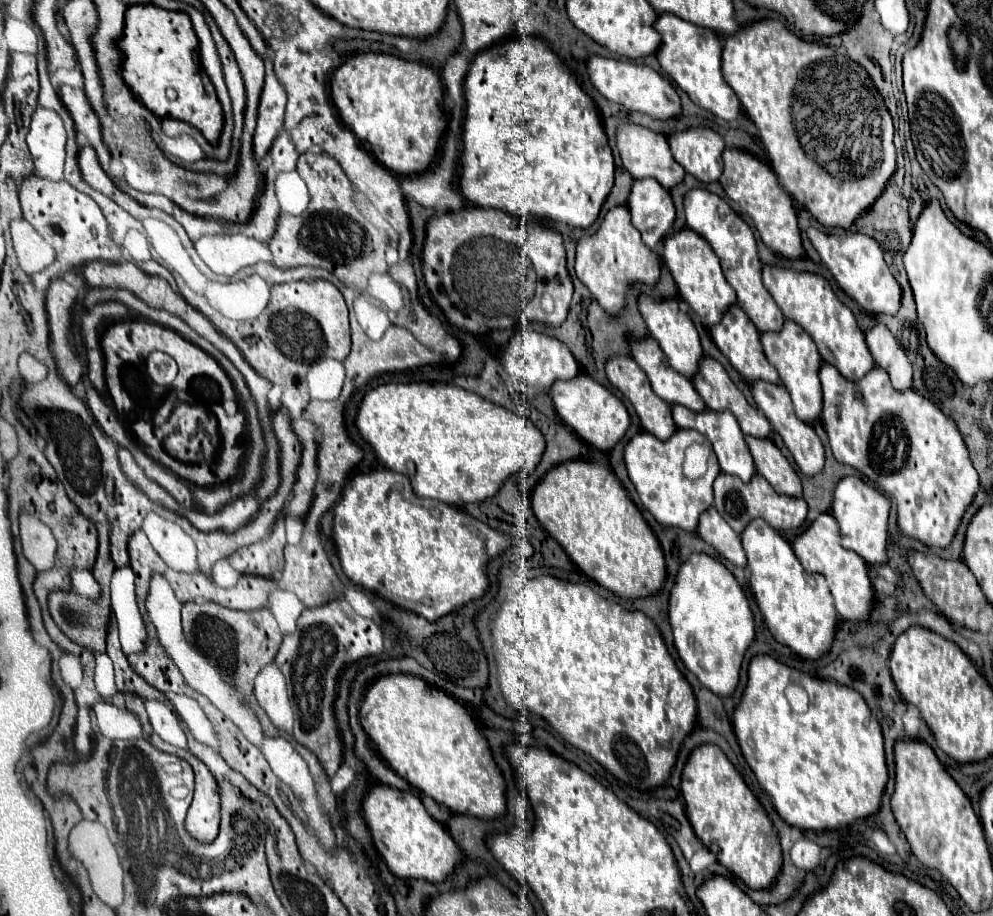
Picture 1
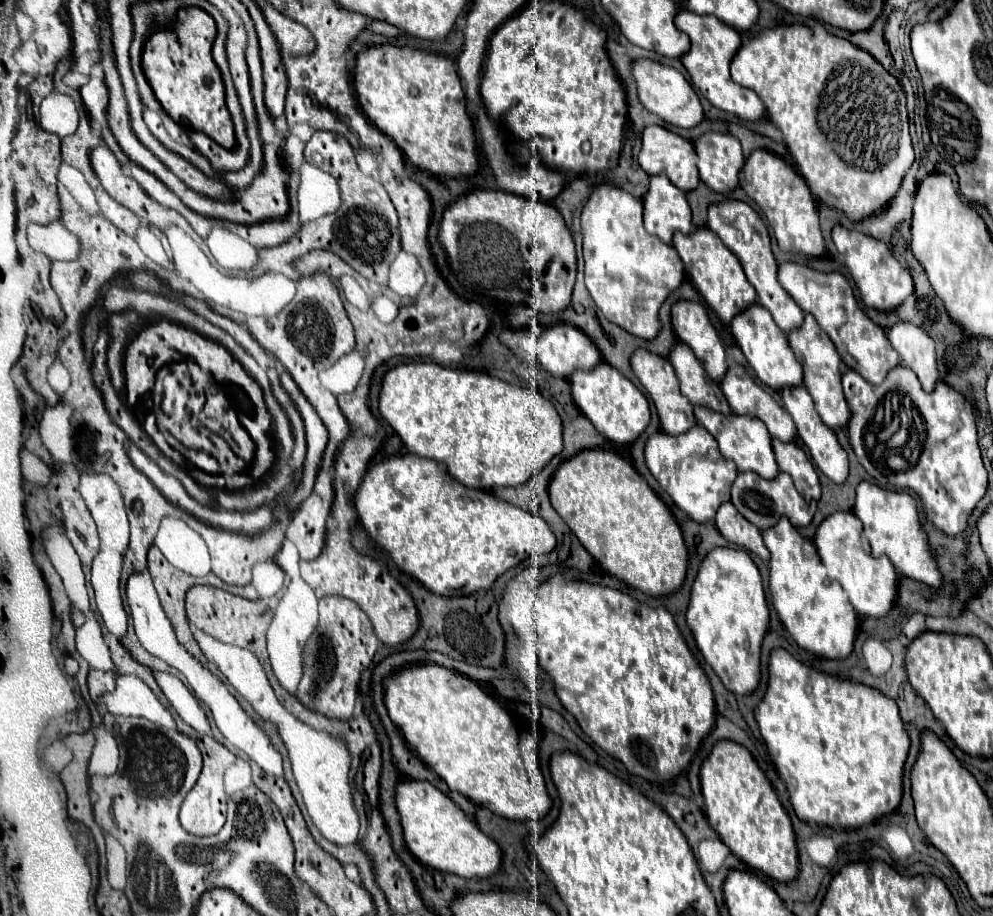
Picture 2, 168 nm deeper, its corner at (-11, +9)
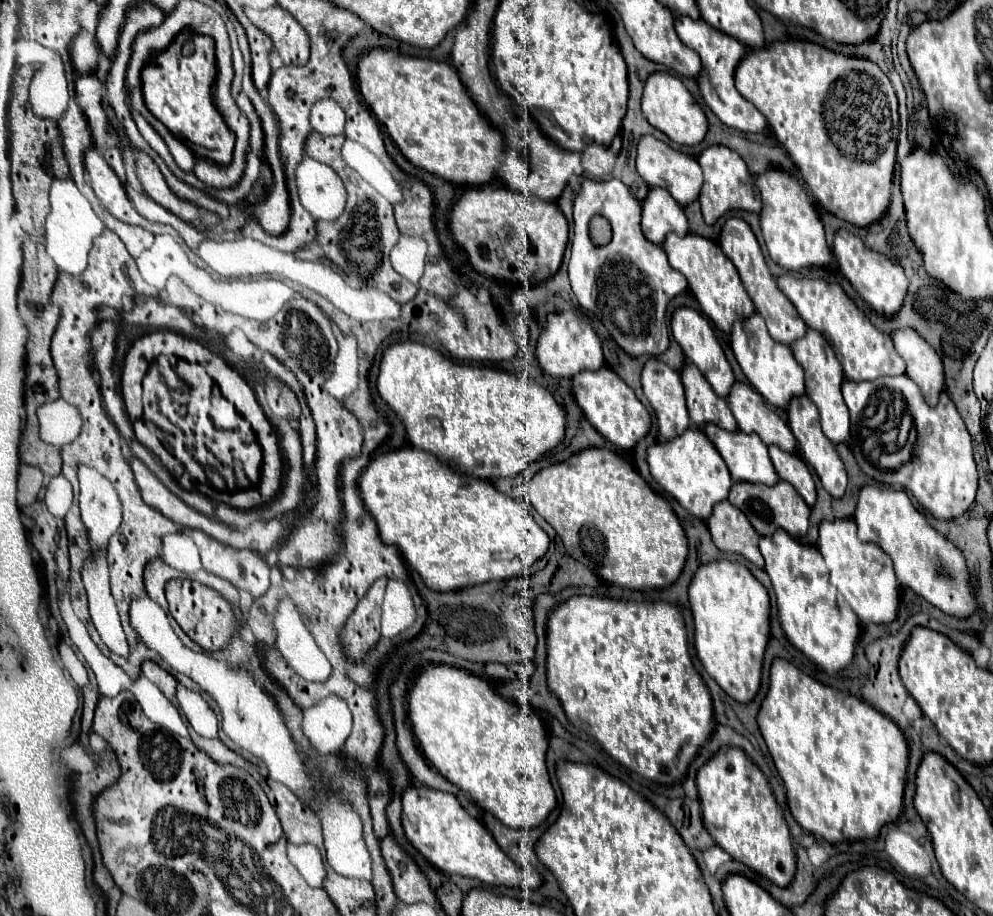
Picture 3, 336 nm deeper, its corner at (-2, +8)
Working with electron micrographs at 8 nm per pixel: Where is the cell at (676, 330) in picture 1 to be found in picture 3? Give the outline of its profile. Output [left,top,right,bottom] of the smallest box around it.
[671,306,735,398]

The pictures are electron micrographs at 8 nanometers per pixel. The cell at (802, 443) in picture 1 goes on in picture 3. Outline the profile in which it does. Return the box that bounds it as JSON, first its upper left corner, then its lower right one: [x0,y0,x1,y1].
[787,396,847,498]

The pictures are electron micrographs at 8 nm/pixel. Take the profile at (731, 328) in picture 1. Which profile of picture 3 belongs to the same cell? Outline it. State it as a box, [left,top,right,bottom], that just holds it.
[731,312,805,408]

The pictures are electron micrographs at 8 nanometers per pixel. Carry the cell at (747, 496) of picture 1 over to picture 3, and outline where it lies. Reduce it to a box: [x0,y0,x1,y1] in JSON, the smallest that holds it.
[727,480,809,538]

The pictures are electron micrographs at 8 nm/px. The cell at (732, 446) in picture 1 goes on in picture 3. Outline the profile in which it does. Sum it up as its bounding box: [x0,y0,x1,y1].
[703,424,779,486]

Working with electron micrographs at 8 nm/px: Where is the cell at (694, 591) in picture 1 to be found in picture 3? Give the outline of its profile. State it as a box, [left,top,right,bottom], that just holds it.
[689,560,769,702]

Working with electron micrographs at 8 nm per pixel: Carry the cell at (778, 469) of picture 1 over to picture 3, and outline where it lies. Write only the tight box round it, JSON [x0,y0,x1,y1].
[769,444,815,506]

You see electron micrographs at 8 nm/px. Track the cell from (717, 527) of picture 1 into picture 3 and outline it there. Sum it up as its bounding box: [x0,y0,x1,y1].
[707,500,763,568]

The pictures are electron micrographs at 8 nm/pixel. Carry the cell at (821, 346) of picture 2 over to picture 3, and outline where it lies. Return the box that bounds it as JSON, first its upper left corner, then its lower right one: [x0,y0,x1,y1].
[791,330,849,444]

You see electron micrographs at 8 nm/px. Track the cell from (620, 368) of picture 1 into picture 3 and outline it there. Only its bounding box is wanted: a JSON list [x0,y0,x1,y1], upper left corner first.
[641,358,689,440]

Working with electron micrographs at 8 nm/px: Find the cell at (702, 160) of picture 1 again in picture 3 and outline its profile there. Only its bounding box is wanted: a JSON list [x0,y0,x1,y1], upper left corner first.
[697,146,761,224]

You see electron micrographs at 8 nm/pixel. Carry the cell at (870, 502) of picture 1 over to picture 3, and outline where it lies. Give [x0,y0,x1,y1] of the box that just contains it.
[853,486,977,618]

